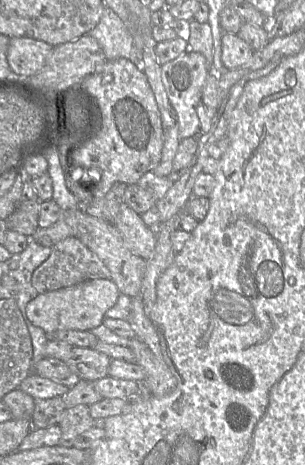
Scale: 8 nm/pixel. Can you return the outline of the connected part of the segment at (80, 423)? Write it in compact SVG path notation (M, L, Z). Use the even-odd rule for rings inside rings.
M80 404L66 408L60 422L58 422L62 432L58 445L73 447L76 438L94 426L94 419L90 415L89 406Z

